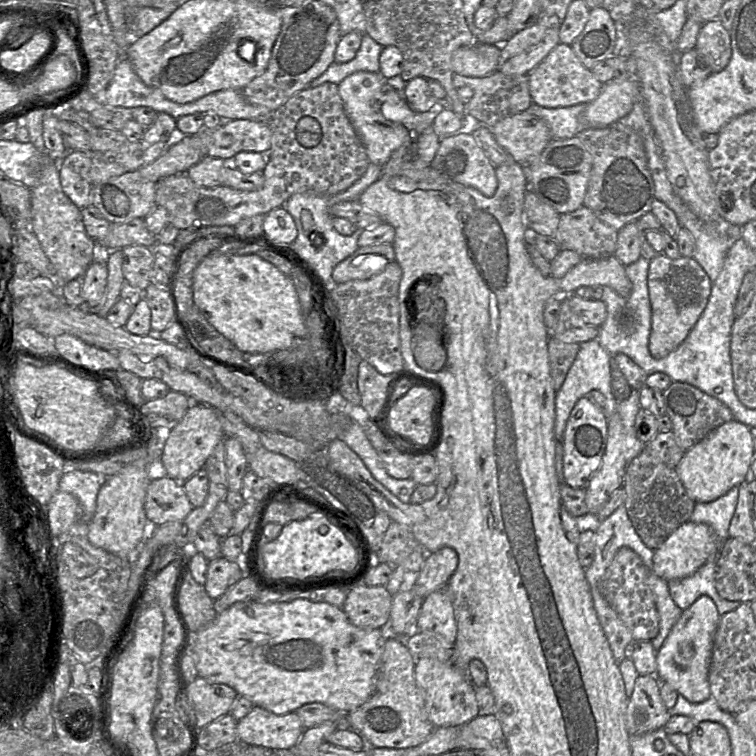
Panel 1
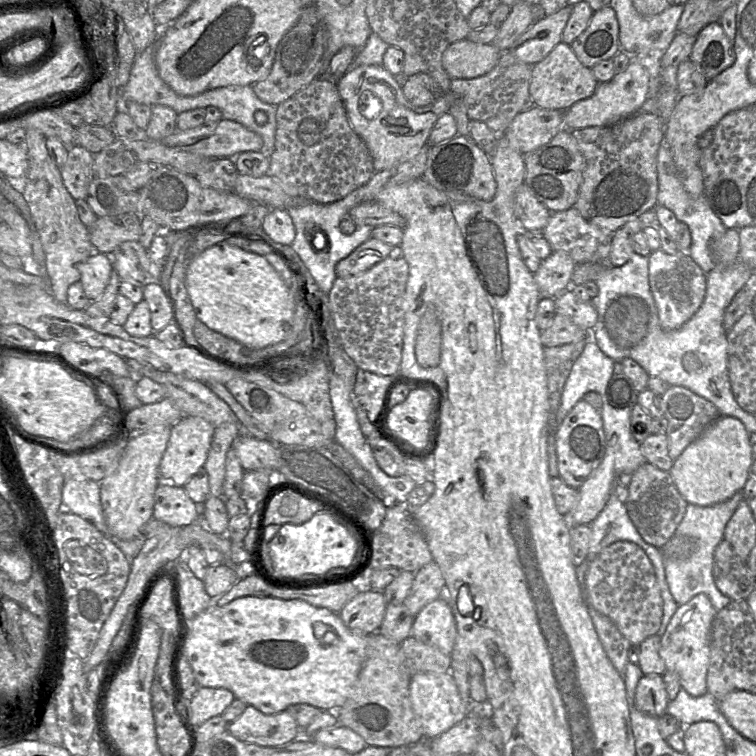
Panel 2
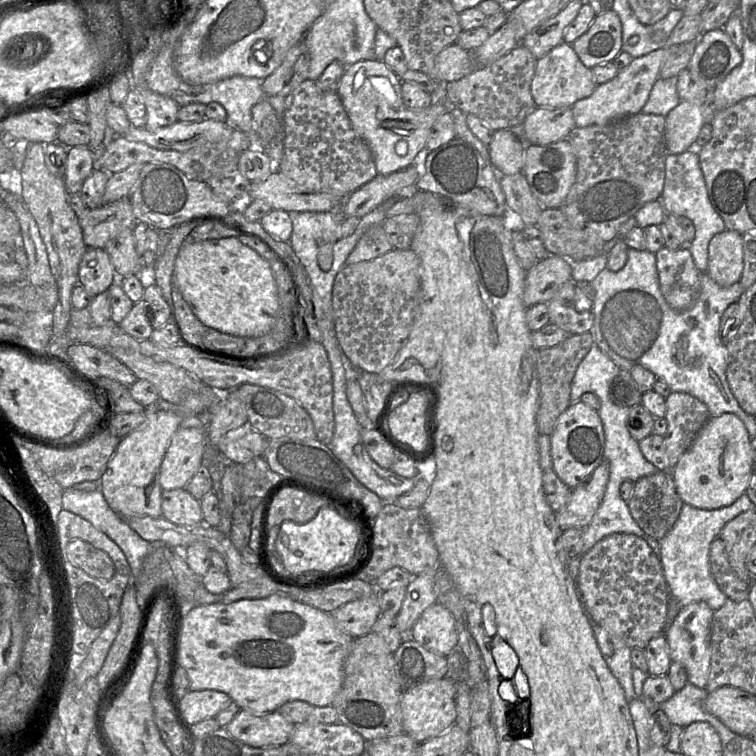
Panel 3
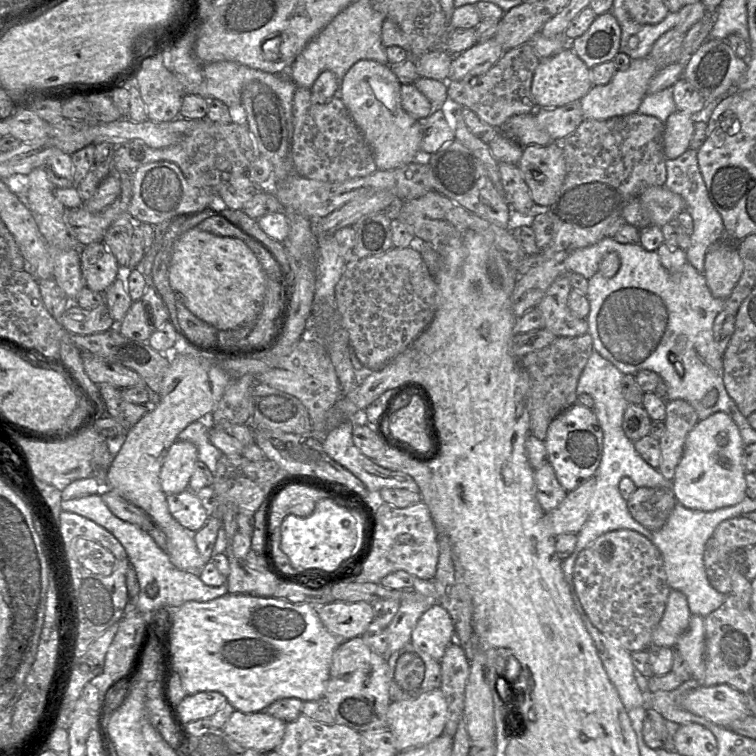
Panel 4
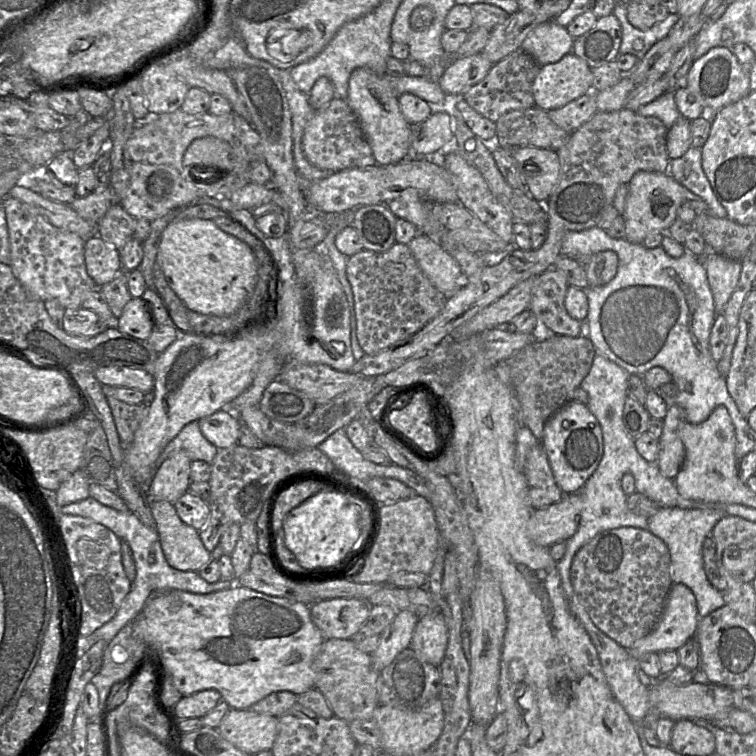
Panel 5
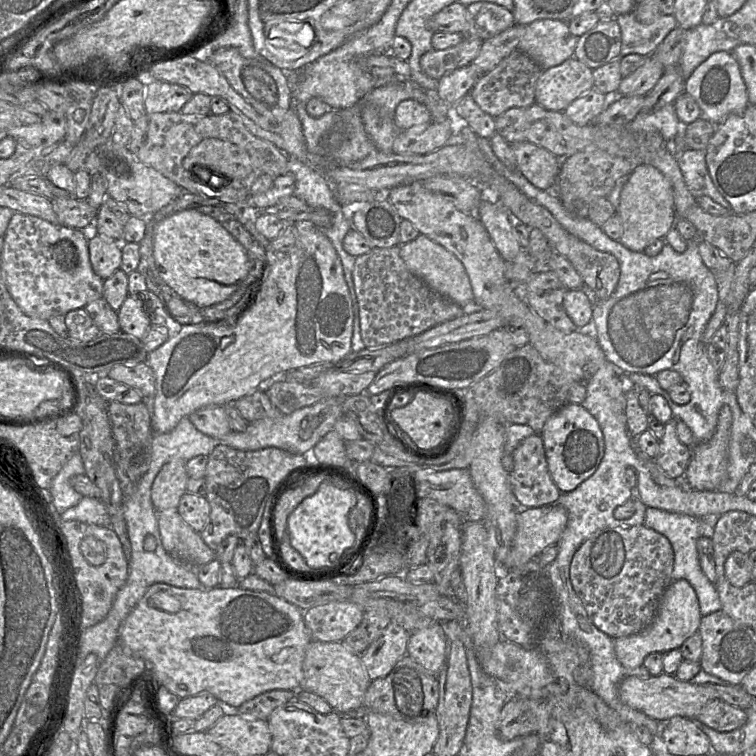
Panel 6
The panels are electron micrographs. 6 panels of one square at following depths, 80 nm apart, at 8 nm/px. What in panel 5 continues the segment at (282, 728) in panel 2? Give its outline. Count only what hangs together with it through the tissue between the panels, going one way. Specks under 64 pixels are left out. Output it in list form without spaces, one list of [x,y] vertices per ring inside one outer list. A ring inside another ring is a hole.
[[[229,709],[216,729],[232,745],[254,755],[272,749],[278,733],[278,717],[249,709]]]

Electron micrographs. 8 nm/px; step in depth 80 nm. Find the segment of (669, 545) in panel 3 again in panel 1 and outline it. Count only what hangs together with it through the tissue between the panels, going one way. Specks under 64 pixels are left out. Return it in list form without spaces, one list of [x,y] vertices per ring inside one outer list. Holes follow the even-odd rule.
[[[738,487],[711,502],[697,502],[689,521],[708,525],[723,543],[729,538],[728,528],[738,500]],[[711,555],[708,560],[693,574],[668,581],[671,598],[678,607],[685,607],[686,603],[695,602],[701,592],[709,594],[710,598],[720,612],[736,609],[736,605],[743,602],[729,601],[720,597],[714,585],[714,570],[717,555]]]

